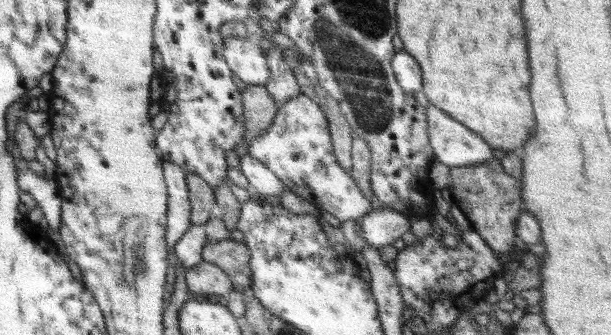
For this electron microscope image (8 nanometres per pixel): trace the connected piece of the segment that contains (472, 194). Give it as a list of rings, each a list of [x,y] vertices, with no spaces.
[[[493,158],[477,165],[452,167],[449,185],[452,203],[467,217],[472,229],[479,233],[495,253],[509,252],[515,243],[516,222],[524,208],[521,199],[522,179],[509,175],[503,170],[500,160]]]

